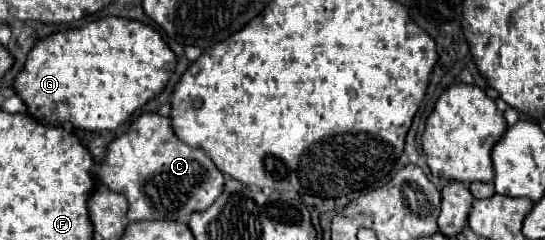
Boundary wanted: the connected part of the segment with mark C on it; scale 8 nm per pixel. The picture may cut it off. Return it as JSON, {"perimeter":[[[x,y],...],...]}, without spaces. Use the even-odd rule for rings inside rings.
{"perimeter":[[[158,113],[138,115],[124,135],[108,143],[96,177],[110,191],[126,197],[128,221],[162,219],[186,223],[190,213],[208,209],[224,185],[224,175],[212,159],[204,151],[182,143],[174,135],[170,119]]]}

